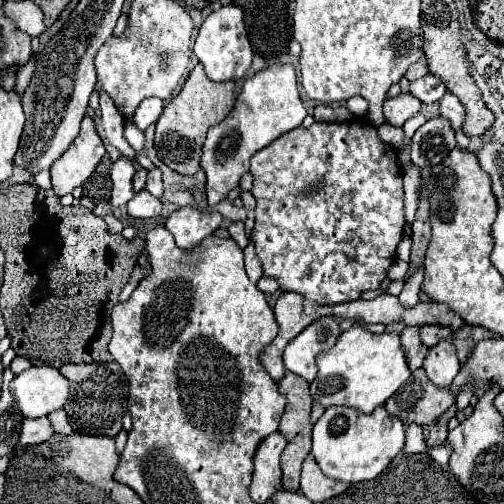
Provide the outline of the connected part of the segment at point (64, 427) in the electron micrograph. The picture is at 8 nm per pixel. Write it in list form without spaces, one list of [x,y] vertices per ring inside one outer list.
[[[64,409],[52,411],[52,413],[48,415],[48,419],[50,419],[50,423],[52,423],[52,427],[54,427],[56,433],[64,433],[64,435],[72,433],[72,427],[70,427],[70,423],[68,423],[68,419],[66,419],[66,411],[64,411]]]

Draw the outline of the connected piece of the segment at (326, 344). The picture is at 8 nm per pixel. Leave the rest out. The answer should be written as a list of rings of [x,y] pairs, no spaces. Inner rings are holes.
[[[322,317],[322,319],[314,321],[298,337],[294,337],[292,343],[286,345],[286,349],[284,349],[286,369],[304,377],[306,381],[314,381],[314,377],[316,377],[314,357],[322,351],[328,351],[336,343],[340,333],[342,331],[340,331],[336,319],[332,319],[332,317]]]

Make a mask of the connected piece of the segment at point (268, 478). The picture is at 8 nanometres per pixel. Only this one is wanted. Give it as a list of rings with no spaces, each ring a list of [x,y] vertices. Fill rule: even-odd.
[[[276,431],[262,439],[254,453],[254,473],[250,485],[250,497],[256,503],[266,503],[274,491],[280,489],[282,471],[280,455],[286,447],[286,439]]]

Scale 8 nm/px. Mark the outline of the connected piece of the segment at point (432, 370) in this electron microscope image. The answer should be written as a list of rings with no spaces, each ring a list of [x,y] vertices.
[[[440,341],[440,345],[430,347],[422,367],[426,369],[428,379],[436,385],[450,385],[456,373],[460,371],[460,363],[452,341]]]

